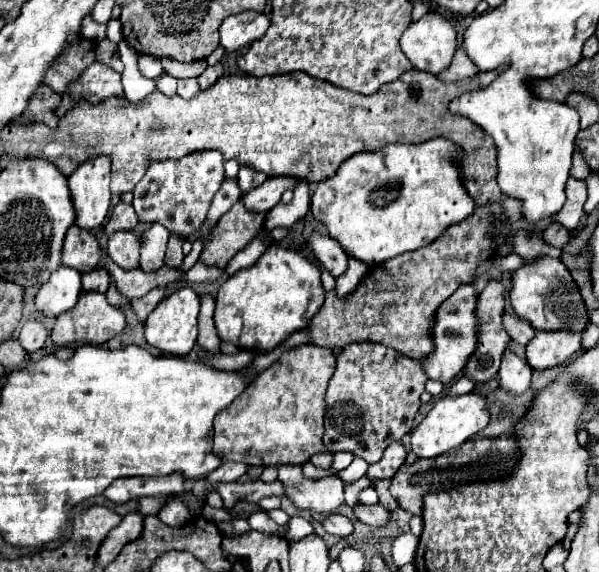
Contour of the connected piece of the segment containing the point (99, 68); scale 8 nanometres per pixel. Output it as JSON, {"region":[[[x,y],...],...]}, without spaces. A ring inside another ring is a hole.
{"region":[[[92,63],[72,85],[68,85],[70,97],[86,99],[90,103],[100,103],[108,97],[120,97],[122,93],[122,83],[120,83],[120,73],[110,69],[108,65],[102,63]]]}

